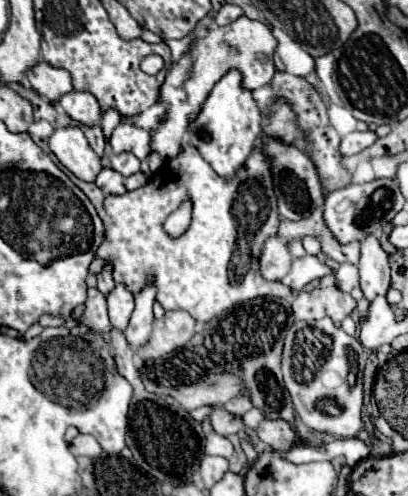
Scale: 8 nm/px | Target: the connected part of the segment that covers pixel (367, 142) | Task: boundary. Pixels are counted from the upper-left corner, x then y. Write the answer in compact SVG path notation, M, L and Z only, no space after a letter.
M365 130L365 132L351 132L351 134L347 134L341 140L339 152L341 152L341 156L353 156L353 154L359 154L361 150L369 148L375 140L377 140L375 132L369 132L369 130Z

